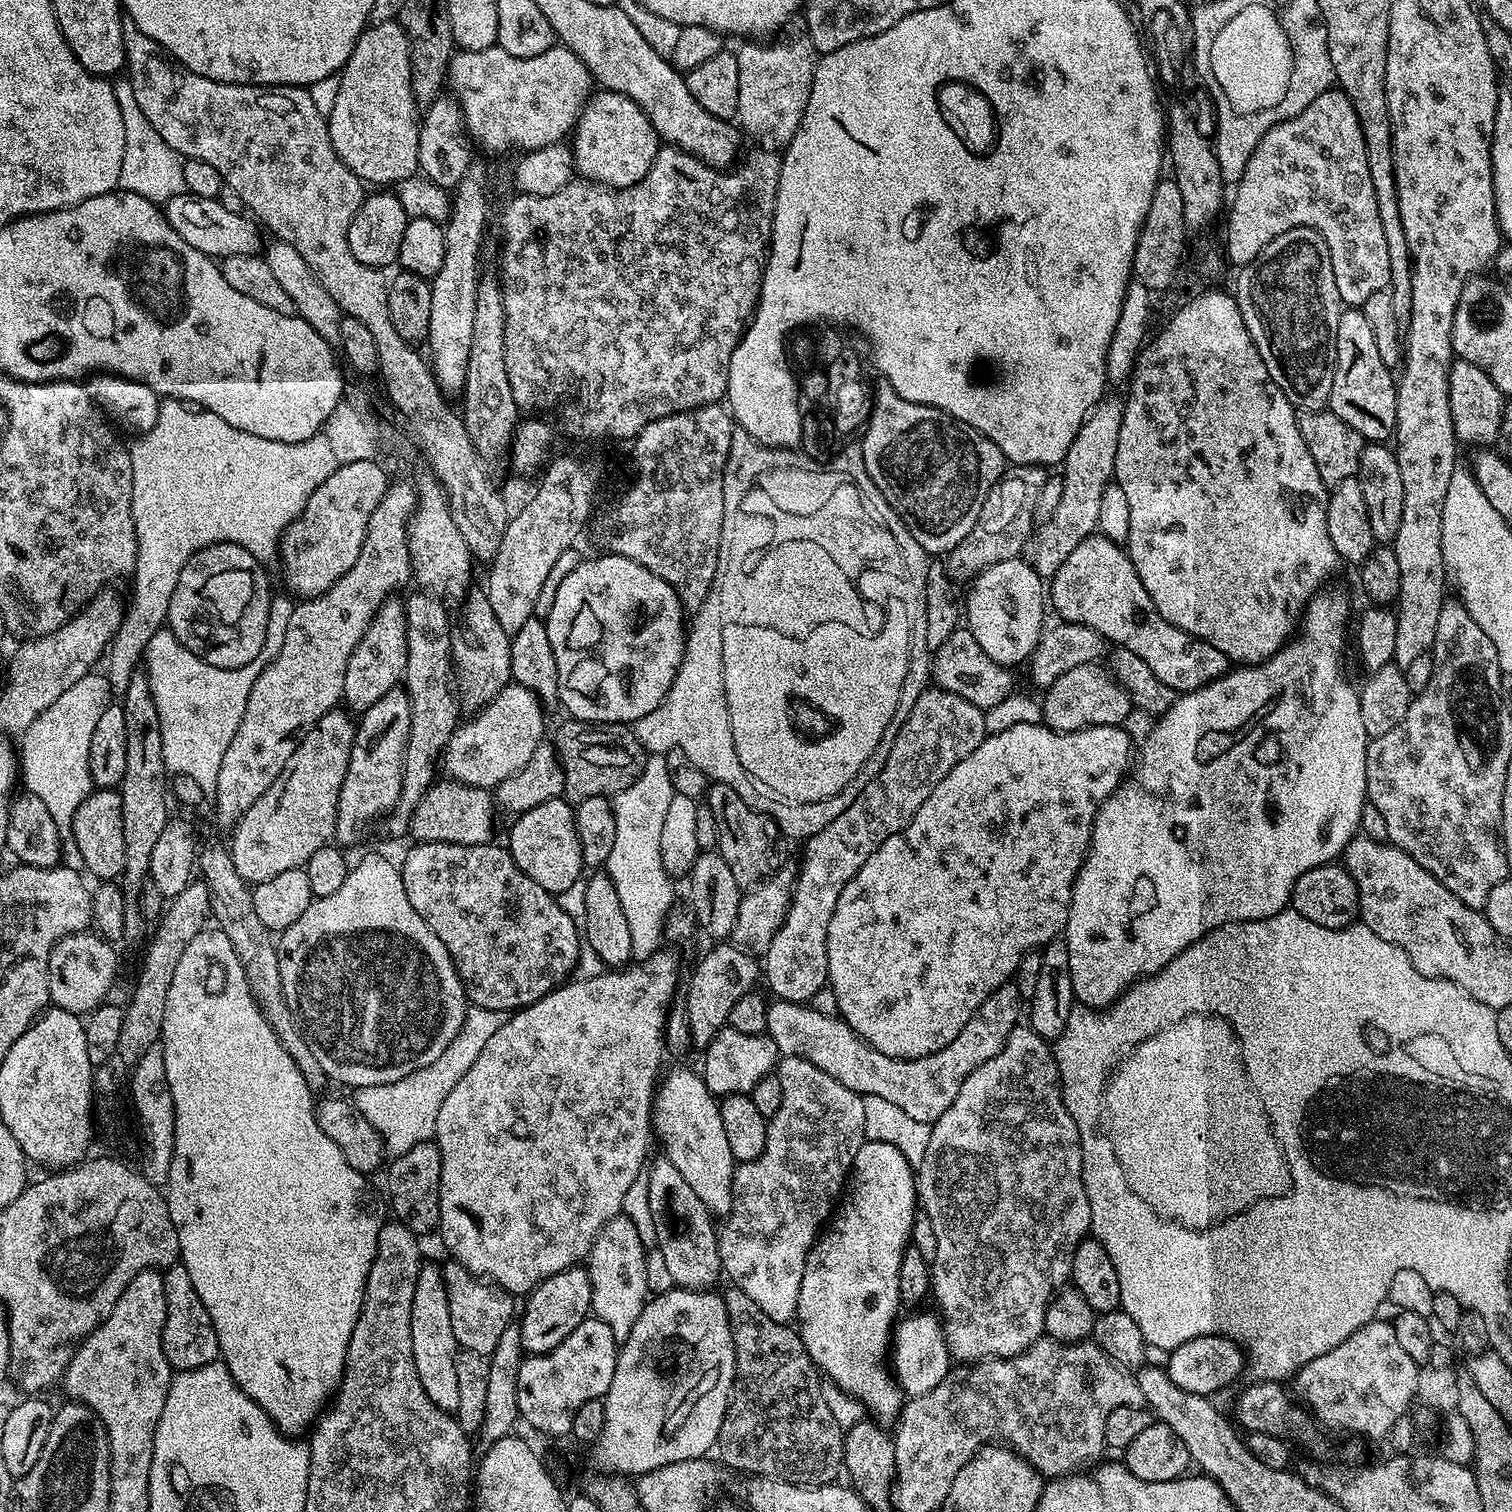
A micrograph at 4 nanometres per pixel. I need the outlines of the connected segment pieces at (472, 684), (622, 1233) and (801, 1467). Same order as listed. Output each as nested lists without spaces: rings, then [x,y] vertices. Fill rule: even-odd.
[[[473,587],[463,597],[460,608],[460,621],[455,621],[450,650],[454,669],[454,684],[458,689],[458,704],[468,714],[475,714],[512,680],[510,670],[510,634],[502,630],[494,610],[490,607],[487,591],[483,587]]]
[[[623,1214],[602,1226],[602,1230],[594,1238],[591,1250],[588,1251],[586,1267],[592,1287],[591,1315],[610,1326],[617,1342],[630,1338],[630,1330],[634,1330],[638,1314],[642,1314],[650,1299],[646,1262],[646,1249],[642,1238],[638,1238],[634,1222],[630,1222],[630,1218]]]
[[[728,1286],[722,1295],[730,1318],[730,1334],[734,1338],[736,1377],[732,1380],[728,1409],[716,1439],[719,1463],[725,1469],[744,1472],[740,1474],[774,1477],[808,1487],[833,1483],[838,1470],[844,1467],[845,1429],[834,1422],[834,1414],[830,1414],[826,1407],[826,1398],[822,1398],[821,1373],[810,1358],[799,1331],[788,1324],[774,1322],[774,1318],[766,1318],[766,1314],[758,1310],[754,1298],[740,1288]]]

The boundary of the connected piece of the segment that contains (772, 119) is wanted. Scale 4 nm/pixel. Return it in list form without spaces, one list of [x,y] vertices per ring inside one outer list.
[[[800,18],[789,19],[779,35],[767,42],[744,42],[741,44],[744,45],[736,52],[738,58],[738,110],[736,116],[739,127],[747,135],[749,132],[760,143],[757,145],[761,149],[783,150],[794,138],[804,117],[806,102],[810,102],[810,86],[818,59],[816,47],[803,19]]]

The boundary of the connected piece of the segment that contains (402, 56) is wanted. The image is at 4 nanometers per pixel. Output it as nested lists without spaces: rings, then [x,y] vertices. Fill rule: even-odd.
[[[396,20],[381,24],[369,23],[358,39],[348,61],[339,73],[340,85],[338,98],[335,99],[333,112],[326,117],[330,130],[330,142],[350,166],[350,170],[365,185],[395,186],[402,180],[417,175],[418,138],[420,137],[421,109],[414,98],[412,89],[412,67],[410,66],[410,46],[404,27]]]

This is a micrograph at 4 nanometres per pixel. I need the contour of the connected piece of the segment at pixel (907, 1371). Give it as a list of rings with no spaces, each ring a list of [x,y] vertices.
[[[916,1310],[913,1316],[908,1316],[899,1321],[895,1325],[894,1335],[890,1341],[890,1364],[894,1369],[896,1382],[900,1386],[900,1391],[905,1397],[911,1398],[921,1396],[930,1390],[934,1390],[934,1386],[938,1386],[938,1382],[942,1382],[949,1376],[950,1367],[953,1363],[952,1354],[948,1351],[948,1343],[944,1337],[944,1326],[941,1317],[935,1311],[920,1312],[924,1310]]]

